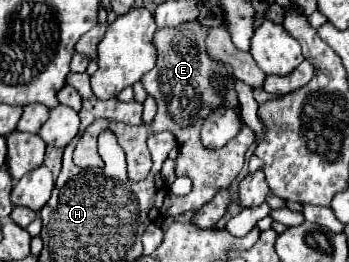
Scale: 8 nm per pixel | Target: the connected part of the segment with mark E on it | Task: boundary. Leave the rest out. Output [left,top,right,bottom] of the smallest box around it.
[142,21,254,217]

